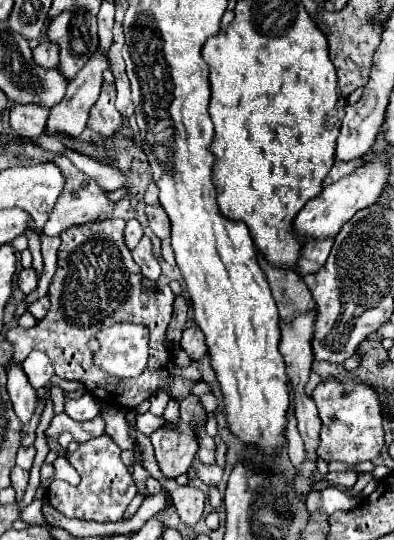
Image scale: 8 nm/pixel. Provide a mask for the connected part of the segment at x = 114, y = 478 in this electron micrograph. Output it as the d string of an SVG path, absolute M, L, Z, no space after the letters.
M100 435L96 439L84 441L78 445L74 453L68 453L66 459L80 475L78 485L70 485L64 481L54 481L48 487L48 503L58 509L64 517L78 517L88 521L120 521L128 503L136 495L136 483L132 473L120 461L122 449L108 435Z

